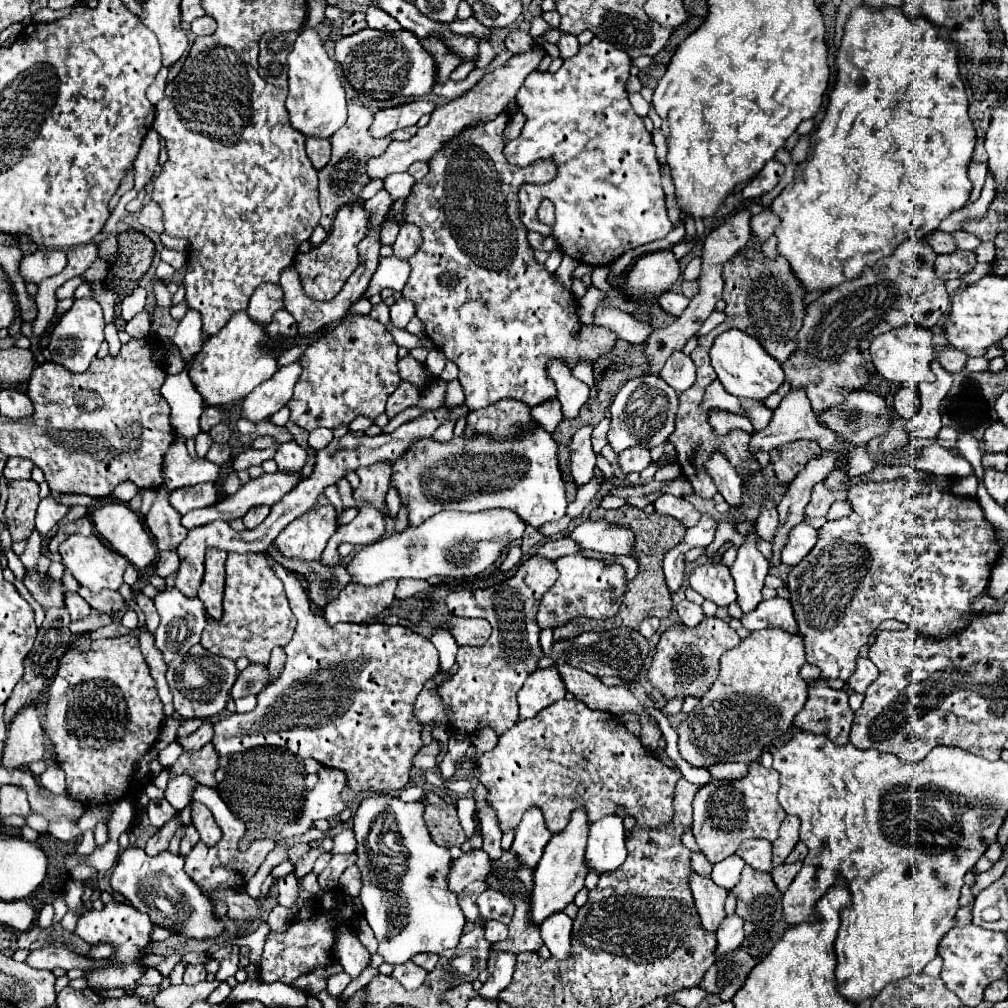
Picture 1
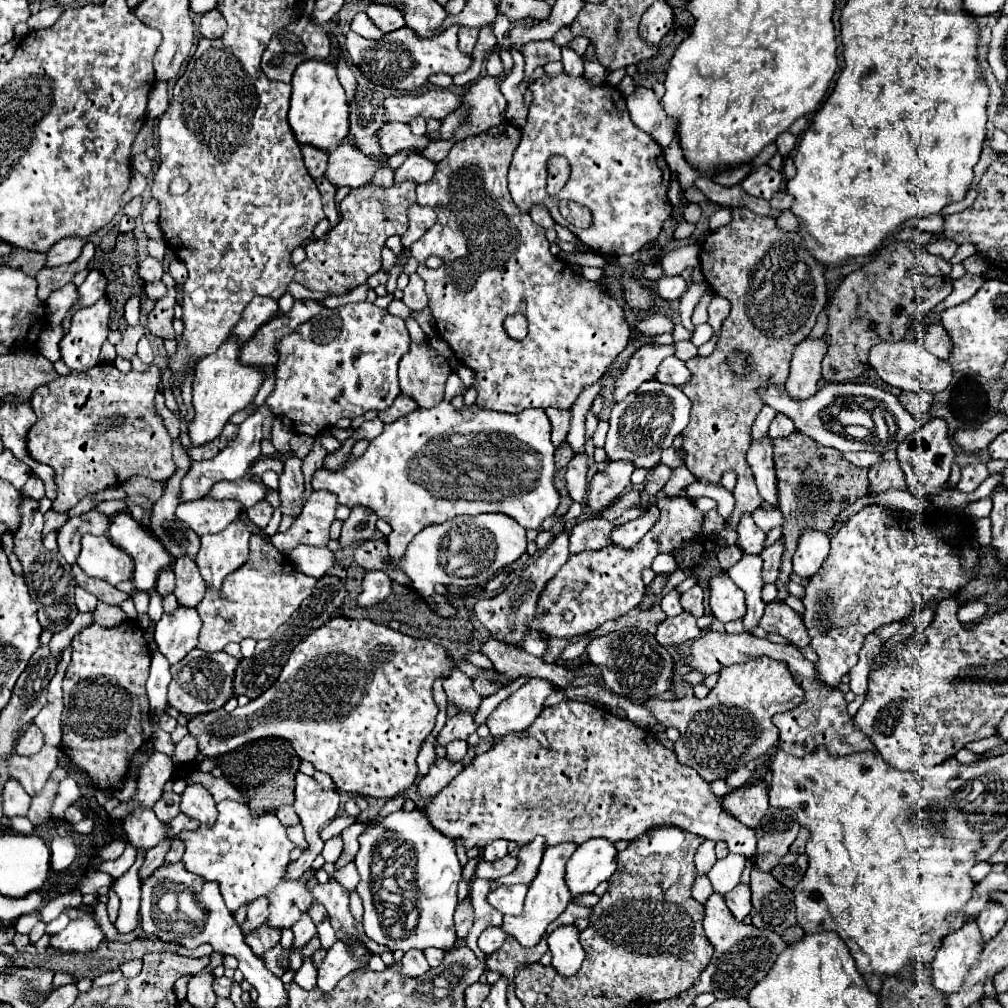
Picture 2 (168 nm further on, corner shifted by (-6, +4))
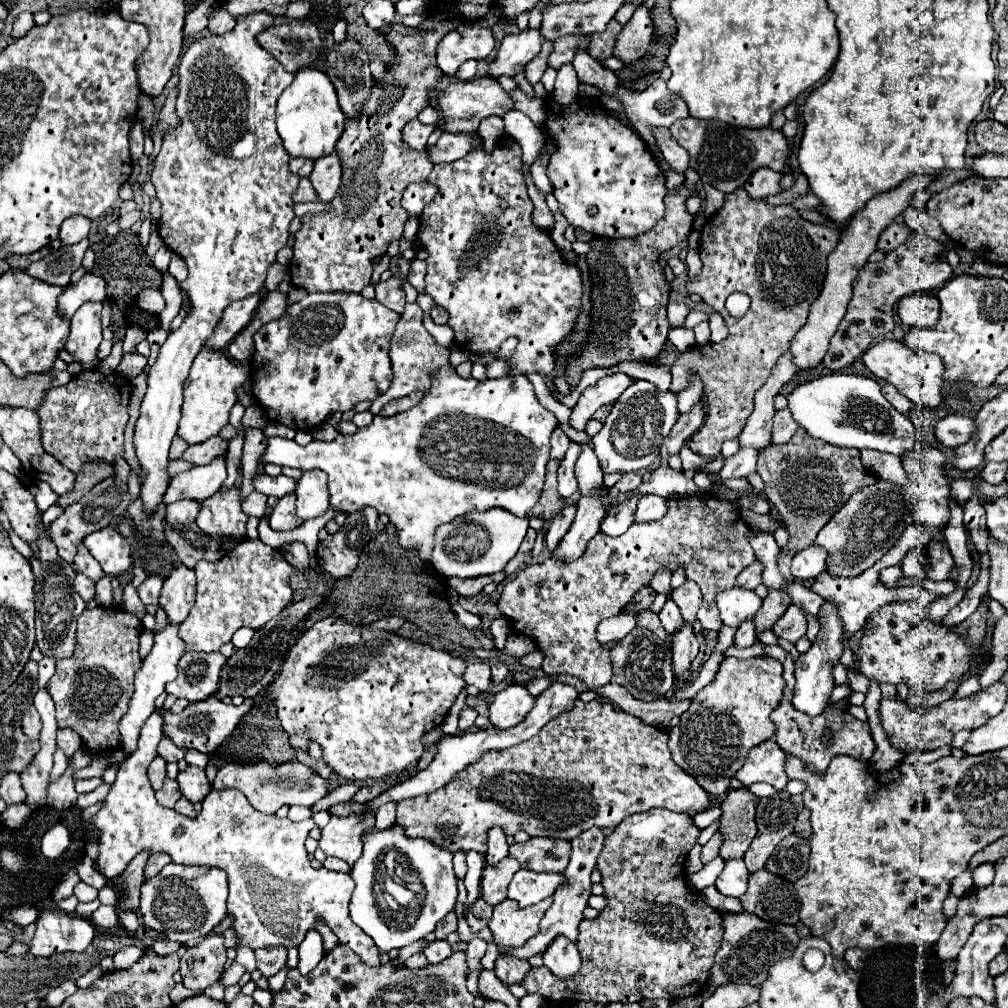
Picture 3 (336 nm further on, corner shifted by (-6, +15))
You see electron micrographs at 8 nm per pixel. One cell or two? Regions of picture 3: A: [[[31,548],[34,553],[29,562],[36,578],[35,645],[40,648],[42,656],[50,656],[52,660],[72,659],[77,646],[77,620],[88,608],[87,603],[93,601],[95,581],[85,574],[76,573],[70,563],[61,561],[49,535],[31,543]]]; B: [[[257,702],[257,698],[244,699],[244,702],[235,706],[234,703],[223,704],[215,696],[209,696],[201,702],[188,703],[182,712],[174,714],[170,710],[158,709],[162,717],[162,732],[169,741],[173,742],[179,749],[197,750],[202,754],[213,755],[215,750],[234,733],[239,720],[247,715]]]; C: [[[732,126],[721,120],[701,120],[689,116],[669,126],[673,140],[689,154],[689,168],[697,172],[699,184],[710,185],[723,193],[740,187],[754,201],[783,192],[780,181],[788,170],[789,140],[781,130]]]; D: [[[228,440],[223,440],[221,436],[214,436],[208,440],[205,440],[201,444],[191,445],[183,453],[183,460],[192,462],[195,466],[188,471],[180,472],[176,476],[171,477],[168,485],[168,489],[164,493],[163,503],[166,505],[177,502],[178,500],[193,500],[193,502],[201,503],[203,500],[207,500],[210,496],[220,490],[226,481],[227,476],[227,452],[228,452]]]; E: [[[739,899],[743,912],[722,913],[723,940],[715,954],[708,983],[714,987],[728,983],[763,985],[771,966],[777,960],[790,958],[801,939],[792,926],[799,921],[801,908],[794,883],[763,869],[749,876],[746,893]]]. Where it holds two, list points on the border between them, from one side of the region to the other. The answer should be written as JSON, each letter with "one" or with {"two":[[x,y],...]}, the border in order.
{"A":{"two":[[76,573],[72,580],[72,588],[87,602]]},"B":"one","C":{"two":[[782,173],[774,171],[769,167],[760,167],[743,186]]},"D":{"two":[[226,457],[218,456],[209,463],[195,465]]},"E":{"two":[[743,912],[755,914],[761,919],[772,923],[791,925]]}}

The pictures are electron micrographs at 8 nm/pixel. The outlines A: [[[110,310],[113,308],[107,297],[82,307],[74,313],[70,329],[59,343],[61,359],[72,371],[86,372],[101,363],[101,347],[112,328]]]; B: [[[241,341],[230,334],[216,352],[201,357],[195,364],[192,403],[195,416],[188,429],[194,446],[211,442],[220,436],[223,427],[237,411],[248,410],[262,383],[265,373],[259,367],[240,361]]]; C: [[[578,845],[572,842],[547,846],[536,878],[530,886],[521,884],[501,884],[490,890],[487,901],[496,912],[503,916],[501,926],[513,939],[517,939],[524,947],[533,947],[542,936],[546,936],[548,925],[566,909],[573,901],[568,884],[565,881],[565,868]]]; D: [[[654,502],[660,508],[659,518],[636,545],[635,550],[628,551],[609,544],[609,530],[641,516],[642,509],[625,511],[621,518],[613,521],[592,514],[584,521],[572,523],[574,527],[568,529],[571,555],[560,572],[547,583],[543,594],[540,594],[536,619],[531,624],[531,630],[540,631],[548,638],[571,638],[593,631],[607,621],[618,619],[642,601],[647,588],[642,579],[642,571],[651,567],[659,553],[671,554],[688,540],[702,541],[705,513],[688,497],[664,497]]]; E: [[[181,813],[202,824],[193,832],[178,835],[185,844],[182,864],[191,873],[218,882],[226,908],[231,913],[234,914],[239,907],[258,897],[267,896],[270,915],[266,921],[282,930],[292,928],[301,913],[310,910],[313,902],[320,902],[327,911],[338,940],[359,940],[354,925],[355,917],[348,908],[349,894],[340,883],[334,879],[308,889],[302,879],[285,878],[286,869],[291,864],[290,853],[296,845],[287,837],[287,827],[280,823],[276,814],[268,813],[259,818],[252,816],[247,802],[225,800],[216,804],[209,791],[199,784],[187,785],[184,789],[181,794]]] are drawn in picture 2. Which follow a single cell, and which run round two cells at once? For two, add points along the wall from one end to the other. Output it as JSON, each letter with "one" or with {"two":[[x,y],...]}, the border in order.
{"A":"one","B":"one","C":{"two":[[529,886],[523,900],[522,910],[518,914],[505,914],[503,916]]},"D":{"two":[[609,544],[601,548],[571,554]]},"E":{"two":[[217,804],[215,822],[211,826],[202,825]]}}

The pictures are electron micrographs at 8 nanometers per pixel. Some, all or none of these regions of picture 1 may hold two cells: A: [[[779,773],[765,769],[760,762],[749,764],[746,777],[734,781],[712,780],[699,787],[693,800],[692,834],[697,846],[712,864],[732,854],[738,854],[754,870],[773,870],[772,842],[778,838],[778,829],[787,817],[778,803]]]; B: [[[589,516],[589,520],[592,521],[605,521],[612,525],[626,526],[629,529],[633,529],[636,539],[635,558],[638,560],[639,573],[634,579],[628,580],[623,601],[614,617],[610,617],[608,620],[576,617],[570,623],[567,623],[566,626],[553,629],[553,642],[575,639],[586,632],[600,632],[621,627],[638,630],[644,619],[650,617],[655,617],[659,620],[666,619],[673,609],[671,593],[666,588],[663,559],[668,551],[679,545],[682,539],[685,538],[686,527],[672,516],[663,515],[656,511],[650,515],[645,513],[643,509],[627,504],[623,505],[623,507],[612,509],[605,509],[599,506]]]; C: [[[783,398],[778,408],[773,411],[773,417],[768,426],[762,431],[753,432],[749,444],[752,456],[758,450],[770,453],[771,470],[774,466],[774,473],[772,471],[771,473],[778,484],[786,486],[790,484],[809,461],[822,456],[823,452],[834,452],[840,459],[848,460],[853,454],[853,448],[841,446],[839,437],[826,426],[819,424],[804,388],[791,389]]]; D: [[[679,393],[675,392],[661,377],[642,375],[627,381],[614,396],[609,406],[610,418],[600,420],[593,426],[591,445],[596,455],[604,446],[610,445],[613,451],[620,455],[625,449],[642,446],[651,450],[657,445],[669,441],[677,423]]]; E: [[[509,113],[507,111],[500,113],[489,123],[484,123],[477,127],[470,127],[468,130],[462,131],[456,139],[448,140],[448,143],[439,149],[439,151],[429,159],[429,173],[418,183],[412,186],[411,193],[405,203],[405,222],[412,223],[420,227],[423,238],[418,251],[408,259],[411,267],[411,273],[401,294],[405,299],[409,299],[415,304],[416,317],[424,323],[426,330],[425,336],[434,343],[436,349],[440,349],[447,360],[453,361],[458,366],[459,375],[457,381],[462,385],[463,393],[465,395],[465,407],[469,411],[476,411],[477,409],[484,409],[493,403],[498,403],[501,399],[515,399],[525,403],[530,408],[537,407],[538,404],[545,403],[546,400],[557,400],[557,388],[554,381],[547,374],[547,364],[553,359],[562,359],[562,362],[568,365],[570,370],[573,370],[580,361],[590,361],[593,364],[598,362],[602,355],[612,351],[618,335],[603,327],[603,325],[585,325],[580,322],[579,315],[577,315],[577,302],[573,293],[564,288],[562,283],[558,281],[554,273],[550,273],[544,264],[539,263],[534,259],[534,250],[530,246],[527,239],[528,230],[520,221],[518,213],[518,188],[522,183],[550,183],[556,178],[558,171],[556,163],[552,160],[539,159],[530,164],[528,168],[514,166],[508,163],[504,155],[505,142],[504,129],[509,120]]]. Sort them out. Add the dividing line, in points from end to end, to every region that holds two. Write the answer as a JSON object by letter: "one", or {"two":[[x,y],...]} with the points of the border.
{"A":{"two":[[771,842],[765,838],[752,837],[743,841],[737,847],[735,853]]},"B":"one","C":{"two":[[768,451],[785,442],[798,439],[813,440],[823,451]]},"D":{"two":[[609,418],[609,427],[605,432],[607,444]]},"E":"one"}

